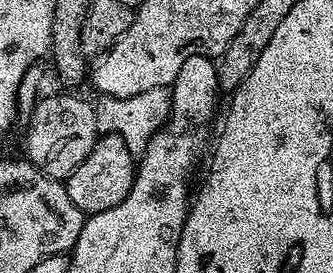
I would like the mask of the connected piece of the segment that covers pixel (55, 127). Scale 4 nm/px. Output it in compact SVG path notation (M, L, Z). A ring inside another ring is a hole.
M59 91L56 97L40 96L35 102L27 125L26 160L46 175L65 179L93 151L100 136L99 124L95 118L97 109L87 101L67 91Z

